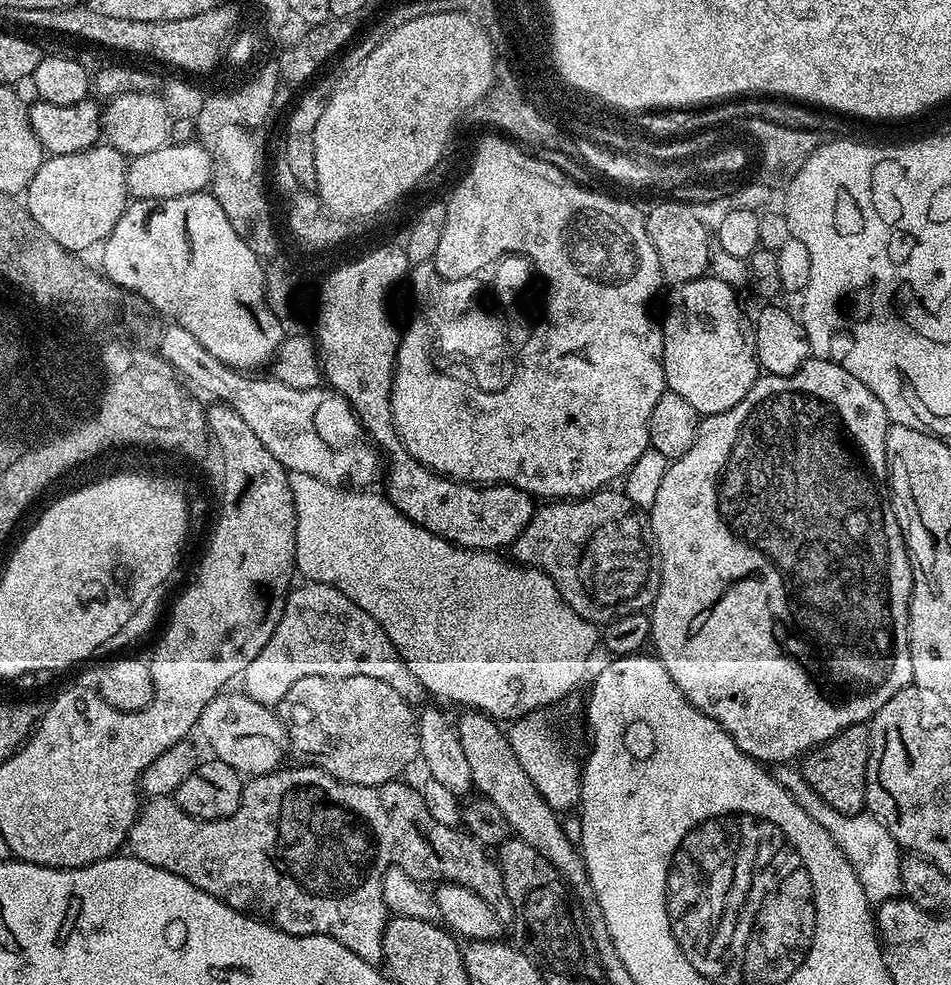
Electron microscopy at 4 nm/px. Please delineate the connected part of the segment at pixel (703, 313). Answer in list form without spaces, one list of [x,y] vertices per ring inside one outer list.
[[[711,274],[677,284],[668,296],[668,313],[662,316],[664,334],[664,382],[667,391],[681,396],[689,409],[697,414],[713,416],[722,410],[730,410],[754,386],[758,379],[756,346],[750,324],[744,321],[744,312],[736,301],[737,289]]]

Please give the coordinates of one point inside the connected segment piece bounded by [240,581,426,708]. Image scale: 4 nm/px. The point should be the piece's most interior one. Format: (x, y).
(322, 633)

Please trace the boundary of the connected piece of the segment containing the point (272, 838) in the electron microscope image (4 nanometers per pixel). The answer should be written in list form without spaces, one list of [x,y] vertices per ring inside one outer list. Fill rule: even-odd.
[[[284,766],[275,772],[268,772],[265,776],[251,777],[242,790],[238,810],[226,817],[225,820],[196,820],[192,816],[187,816],[172,796],[151,797],[141,807],[134,826],[130,826],[130,834],[126,841],[127,851],[142,862],[150,862],[150,866],[158,866],[162,870],[170,870],[170,874],[178,874],[182,878],[186,878],[186,882],[190,882],[198,890],[218,898],[224,904],[229,904],[234,910],[243,912],[245,916],[254,916],[257,920],[270,923],[286,934],[334,938],[338,942],[342,942],[342,946],[346,946],[346,950],[354,950],[354,954],[358,954],[358,958],[362,958],[368,964],[376,964],[383,961],[384,958],[382,938],[384,937],[384,927],[387,926],[390,919],[390,913],[385,908],[382,898],[382,878],[384,871],[393,866],[406,870],[406,874],[410,874],[410,878],[414,878],[418,882],[436,880],[435,882],[445,884],[463,884],[467,888],[472,888],[488,902],[500,921],[508,922],[513,919],[512,903],[506,894],[504,875],[500,873],[499,863],[493,857],[491,860],[484,853],[487,852],[485,845],[479,844],[473,836],[468,835],[467,831],[461,830],[459,827],[448,828],[446,825],[440,825],[434,821],[433,815],[426,810],[421,793],[413,785],[407,782],[391,782],[382,785],[345,784],[320,768],[313,766],[288,767]]]

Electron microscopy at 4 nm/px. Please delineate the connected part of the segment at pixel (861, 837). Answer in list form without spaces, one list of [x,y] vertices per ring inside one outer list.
[[[780,764],[773,767],[772,773],[780,786],[791,794],[798,806],[809,814],[810,818],[822,825],[834,838],[851,868],[858,874],[858,882],[869,903],[880,905],[888,900],[897,899],[903,888],[901,886],[902,852],[893,835],[876,816],[869,812],[844,813],[834,810],[808,782],[803,771],[792,764]]]

